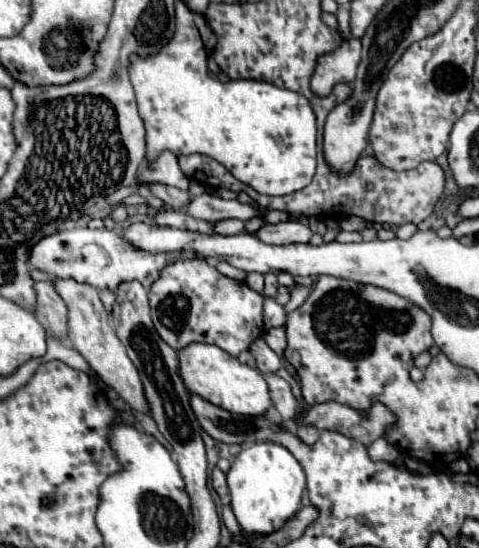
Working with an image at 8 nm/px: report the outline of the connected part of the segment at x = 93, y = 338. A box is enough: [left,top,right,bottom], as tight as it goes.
[54,280,148,412]

